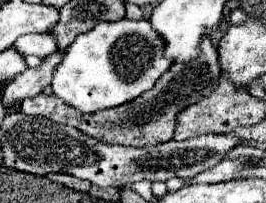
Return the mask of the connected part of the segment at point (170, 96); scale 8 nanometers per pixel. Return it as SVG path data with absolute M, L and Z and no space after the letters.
M209 37L201 39L199 55L193 61L177 63L173 65L153 87L153 91L147 91L145 95L139 95L133 103L121 105L117 109L99 111L97 115L81 115L79 111L73 111L67 103L57 99L55 95L35 95L21 103L21 111L25 115L41 115L45 119L51 119L55 123L63 123L69 127L79 129L81 133L95 137L97 141L103 141L107 145L131 145L131 147L145 147L145 145L157 145L171 141L173 129L175 129L175 117L181 109L201 101L203 97L211 95L211 91L217 87L221 77L219 67L219 53L217 47L209 41Z

